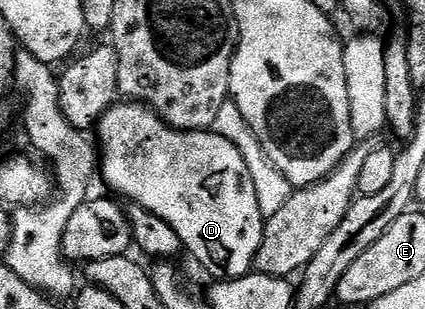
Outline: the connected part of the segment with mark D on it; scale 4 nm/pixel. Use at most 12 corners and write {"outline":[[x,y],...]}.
{"outline":[[145,104],[98,120],[100,179],[211,280],[251,274],[264,213],[240,149]]}

